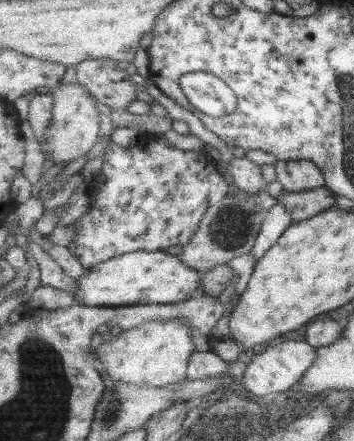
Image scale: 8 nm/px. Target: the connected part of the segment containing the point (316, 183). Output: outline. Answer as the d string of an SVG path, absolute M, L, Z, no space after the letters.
M291 159L275 165L282 186L291 192L319 189L327 186L326 174L311 159Z

